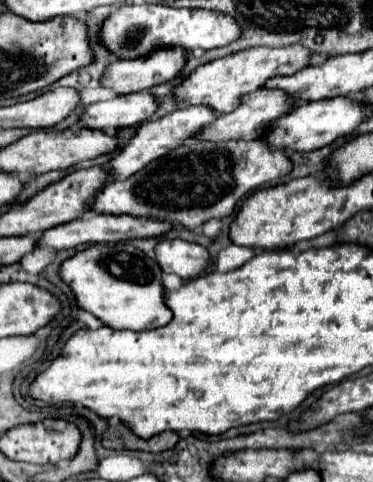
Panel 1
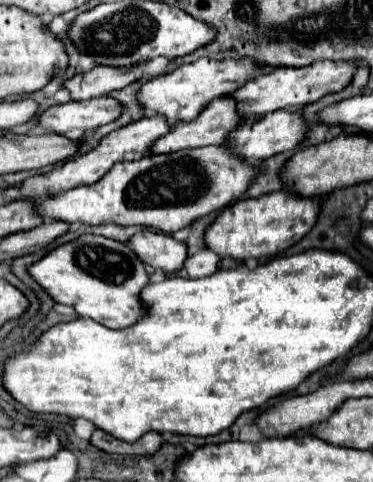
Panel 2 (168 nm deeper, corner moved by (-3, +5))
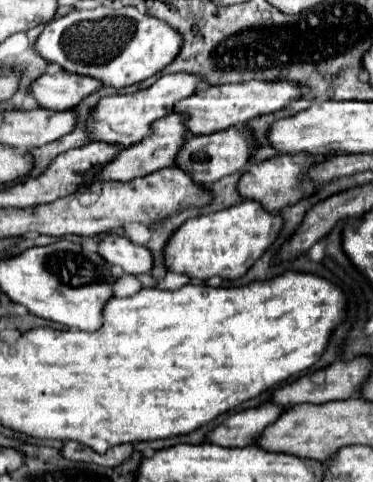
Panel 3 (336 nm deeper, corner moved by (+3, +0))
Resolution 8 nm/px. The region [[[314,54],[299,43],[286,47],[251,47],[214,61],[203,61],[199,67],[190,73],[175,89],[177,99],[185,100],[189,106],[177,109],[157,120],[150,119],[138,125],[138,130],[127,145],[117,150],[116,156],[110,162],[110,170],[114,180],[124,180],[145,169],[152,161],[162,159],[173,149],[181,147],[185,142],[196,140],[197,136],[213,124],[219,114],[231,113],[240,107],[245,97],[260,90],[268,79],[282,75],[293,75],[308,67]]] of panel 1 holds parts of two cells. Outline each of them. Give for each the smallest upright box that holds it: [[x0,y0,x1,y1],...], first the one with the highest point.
[[175,43,313,114],[110,105,219,180]]

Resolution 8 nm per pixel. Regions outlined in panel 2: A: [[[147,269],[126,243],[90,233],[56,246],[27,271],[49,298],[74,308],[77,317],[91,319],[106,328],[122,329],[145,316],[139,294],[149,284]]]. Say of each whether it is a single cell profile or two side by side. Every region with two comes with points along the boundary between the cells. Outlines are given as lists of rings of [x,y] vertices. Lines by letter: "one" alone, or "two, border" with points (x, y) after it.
A: one

